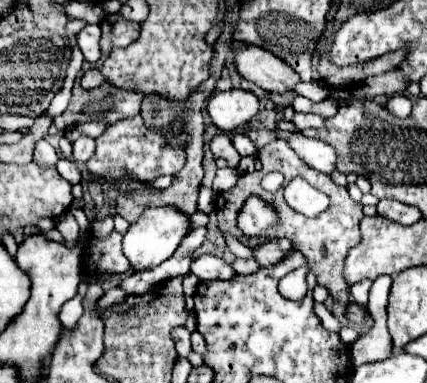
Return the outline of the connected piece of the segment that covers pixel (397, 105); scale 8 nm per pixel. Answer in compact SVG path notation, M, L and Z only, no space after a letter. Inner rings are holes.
M395 94L387 100L385 108L397 118L409 118L411 116L411 98L407 98L403 94Z

